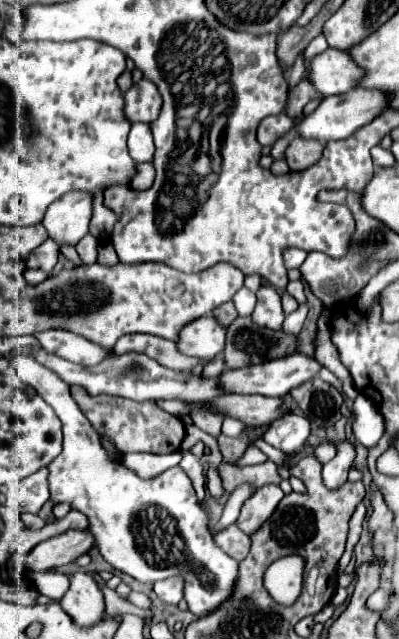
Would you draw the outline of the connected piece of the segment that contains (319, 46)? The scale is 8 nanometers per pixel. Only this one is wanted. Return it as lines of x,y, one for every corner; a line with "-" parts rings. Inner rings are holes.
318,34
318,36
308,44
308,48
306,48
306,52
304,52
306,64
310,64
310,56
314,56
314,52
324,52
326,48
328,48
328,42
326,42
324,34

